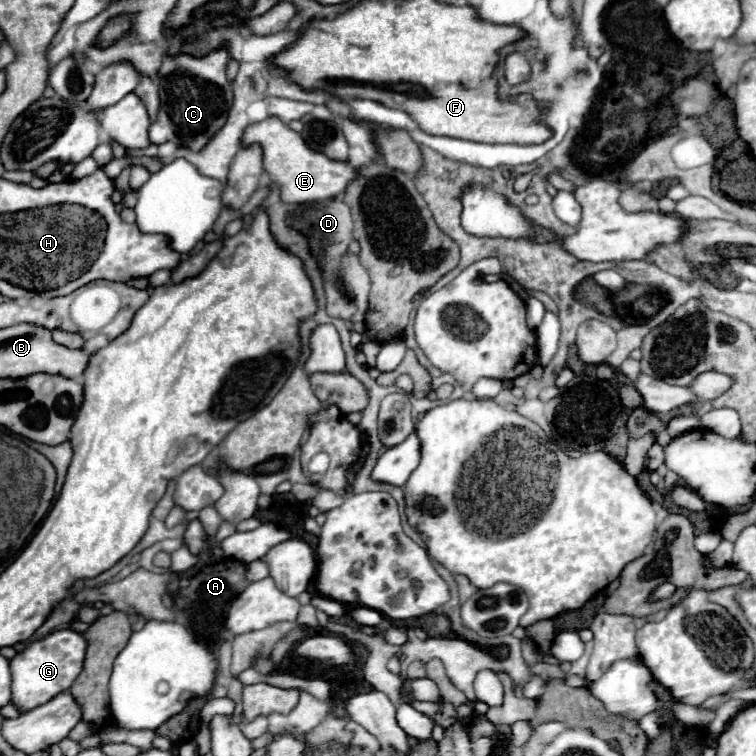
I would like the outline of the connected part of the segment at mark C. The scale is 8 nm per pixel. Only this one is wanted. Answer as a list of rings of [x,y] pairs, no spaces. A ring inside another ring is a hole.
[[[222,46],[210,54],[196,58],[190,54],[164,54],[162,66],[158,70],[158,90],[160,90],[160,118],[150,126],[150,142],[164,144],[176,142],[188,146],[194,152],[202,150],[210,138],[226,124],[232,106],[232,82],[226,78],[230,54]]]

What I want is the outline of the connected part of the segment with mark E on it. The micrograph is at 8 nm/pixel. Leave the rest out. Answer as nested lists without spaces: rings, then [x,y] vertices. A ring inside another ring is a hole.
[[[268,118],[264,122],[252,124],[246,128],[242,144],[254,144],[258,142],[264,150],[264,170],[268,172],[270,180],[276,182],[282,188],[282,200],[284,202],[324,202],[332,200],[346,192],[346,186],[358,178],[358,168],[350,162],[334,162],[332,158],[326,158],[326,154],[318,154],[316,150],[310,150],[304,142],[304,138],[290,130],[284,122],[278,118]]]

